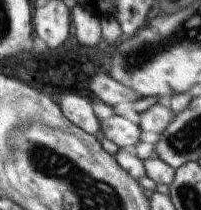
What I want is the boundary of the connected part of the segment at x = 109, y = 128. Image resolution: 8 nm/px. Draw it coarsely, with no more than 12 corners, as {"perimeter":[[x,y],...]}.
{"perimeter":[[118,115],[98,120],[98,138],[118,149],[141,142],[138,124]]}

